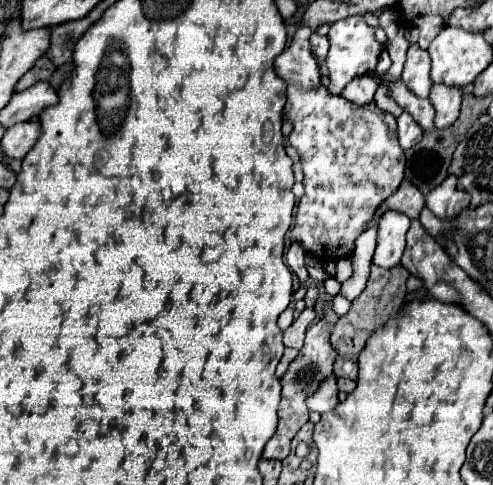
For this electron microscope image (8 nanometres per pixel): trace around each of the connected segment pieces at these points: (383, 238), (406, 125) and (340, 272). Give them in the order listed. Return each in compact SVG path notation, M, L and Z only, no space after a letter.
M386 211L380 219L378 247L374 253L374 263L384 269L392 269L400 263L400 257L406 247L406 231L410 219L398 211Z
M402 113L398 119L398 129L396 129L396 135L398 135L398 141L402 145L402 149L408 149L408 147L414 147L420 139L422 139L422 129L420 125L412 119L410 113Z
M342 258L337 261L335 278L339 283L343 283L351 277L353 273L352 263L347 258Z

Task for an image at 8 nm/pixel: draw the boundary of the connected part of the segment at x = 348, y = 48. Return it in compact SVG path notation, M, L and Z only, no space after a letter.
M362 15L346 17L346 19L332 23L328 39L330 39L330 51L326 57L326 67L330 71L330 85L328 85L330 93L340 93L344 85L350 83L354 77L374 73L378 57L382 53L382 45L376 41L374 29L364 21Z

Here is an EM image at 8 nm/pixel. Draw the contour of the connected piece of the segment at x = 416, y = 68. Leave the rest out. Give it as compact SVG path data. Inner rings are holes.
M416 43L410 45L408 57L404 63L402 71L402 81L406 87L418 95L418 97L428 97L432 81L430 81L430 55L428 51L422 51Z

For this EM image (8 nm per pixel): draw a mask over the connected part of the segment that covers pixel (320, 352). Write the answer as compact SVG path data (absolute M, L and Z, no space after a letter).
M326 301L324 303L324 317L318 323L308 327L306 343L300 349L300 355L290 363L286 375L280 379L280 383L282 383L282 399L280 399L277 409L277 429L274 437L270 439L270 443L266 443L262 459L278 459L278 461L282 461L284 457L288 457L291 440L302 425L308 421L310 413L306 409L306 397L318 389L318 385L320 385L320 381L324 377L332 375L332 365L334 365L334 359L336 359L336 351L332 349L328 335L330 335L330 331L332 331L336 321L338 321L338 317L336 317L336 313L332 309L332 301Z

